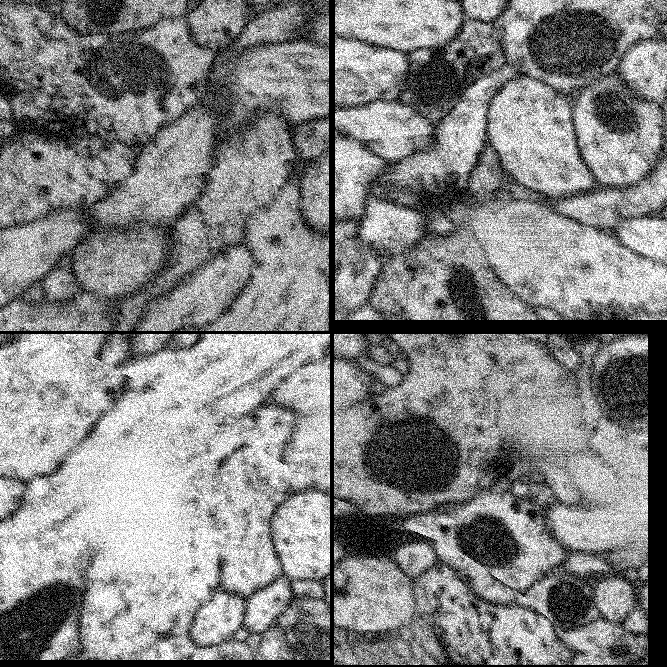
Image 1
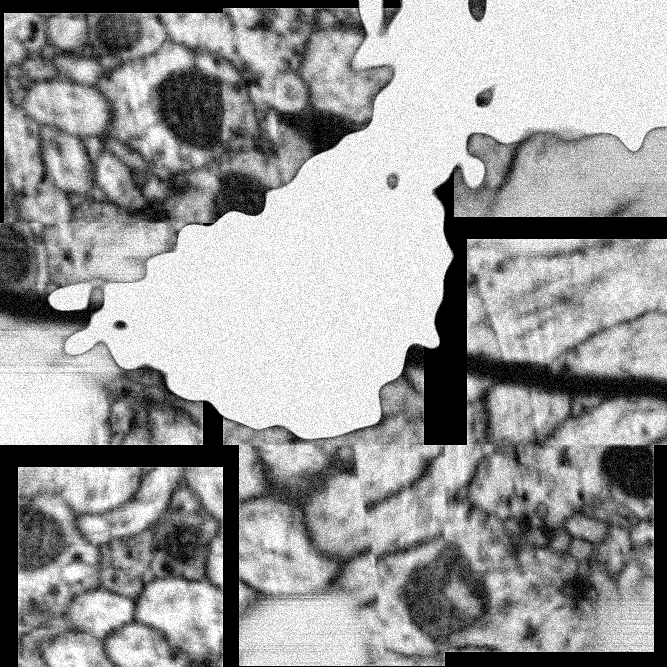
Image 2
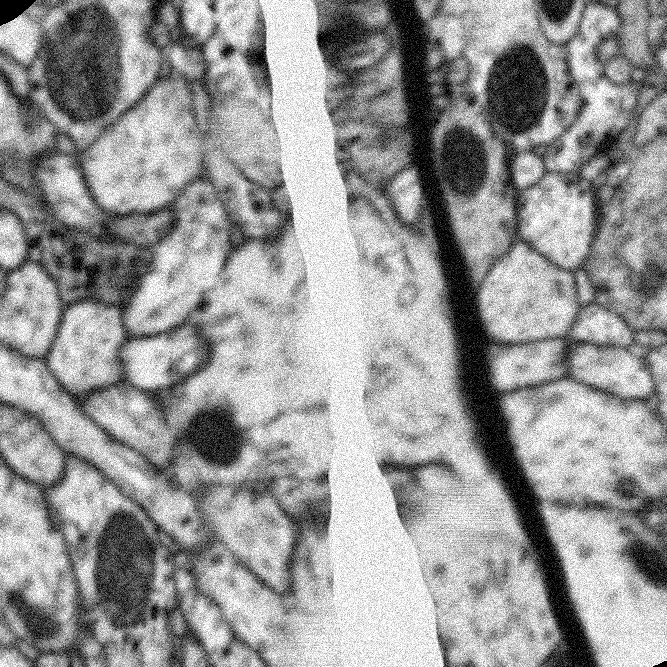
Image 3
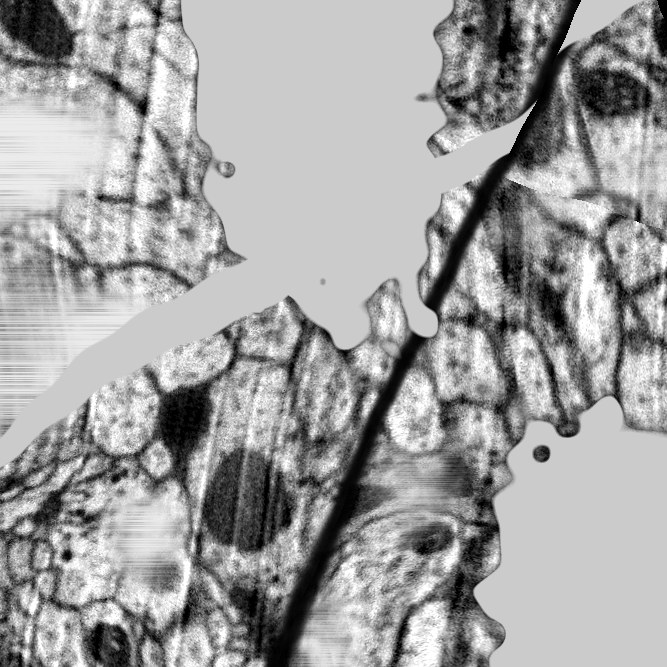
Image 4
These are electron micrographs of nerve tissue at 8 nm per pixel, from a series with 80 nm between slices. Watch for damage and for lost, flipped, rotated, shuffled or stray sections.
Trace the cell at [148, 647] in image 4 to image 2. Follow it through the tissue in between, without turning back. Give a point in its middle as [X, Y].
[85, 70]

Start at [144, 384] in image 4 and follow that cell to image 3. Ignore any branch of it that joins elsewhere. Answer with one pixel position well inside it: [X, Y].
[556, 219]

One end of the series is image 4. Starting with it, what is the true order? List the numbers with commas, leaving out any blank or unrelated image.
4, 1, 2, 3

